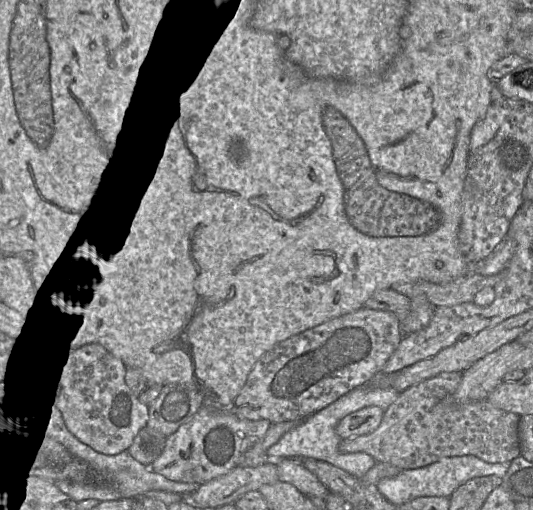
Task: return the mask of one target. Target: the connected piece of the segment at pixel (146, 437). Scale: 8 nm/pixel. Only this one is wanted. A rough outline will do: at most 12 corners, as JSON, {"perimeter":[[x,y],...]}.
{"perimeter":[[143,427],[128,452],[150,466],[163,452],[166,436]]}

